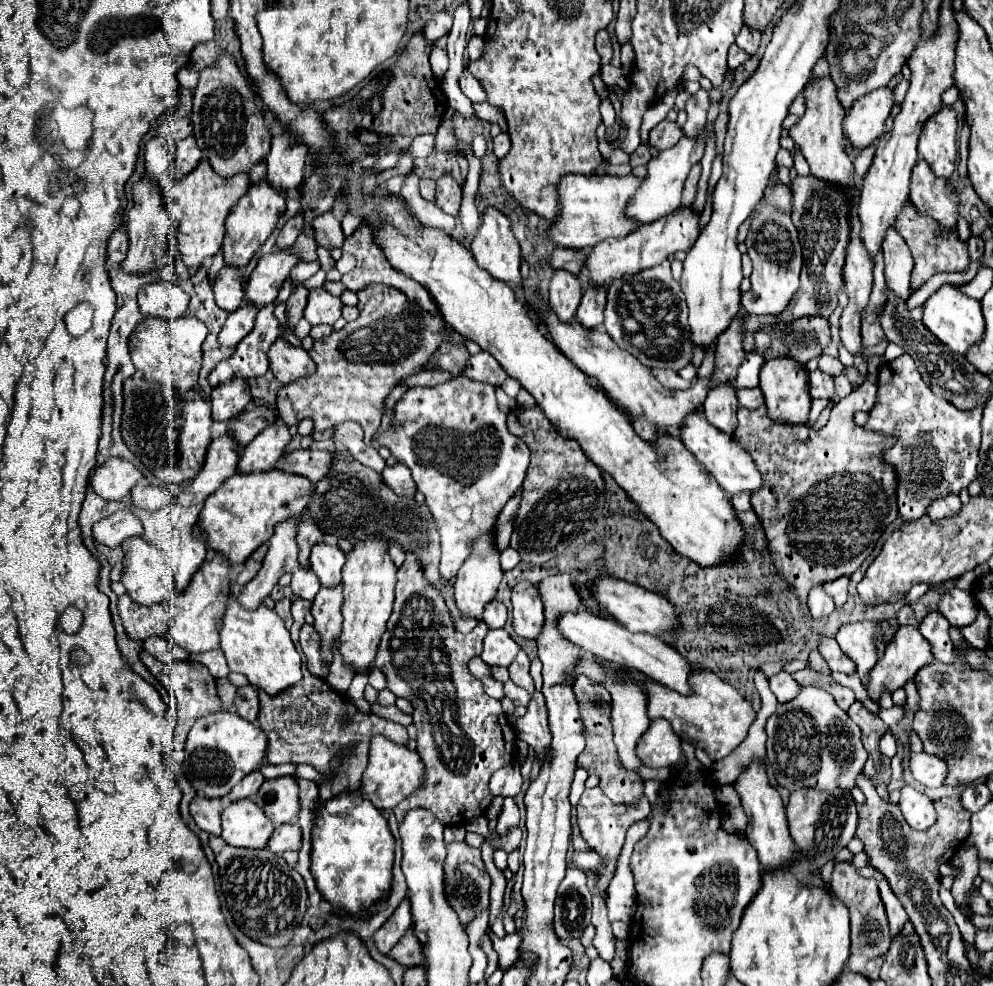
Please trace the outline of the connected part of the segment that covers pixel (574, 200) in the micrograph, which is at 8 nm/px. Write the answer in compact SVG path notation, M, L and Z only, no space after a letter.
M567 174L557 184L559 194L559 214L551 228L547 230L547 236L553 244L573 250L585 250L593 248L595 244L607 240L607 238L621 238L627 236L627 232L639 228L635 220L629 220L625 216L625 206L629 198L637 192L639 184L643 180L635 176L583 176L583 174Z

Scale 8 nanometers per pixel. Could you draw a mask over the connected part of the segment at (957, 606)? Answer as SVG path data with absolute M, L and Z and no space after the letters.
M951 588L937 604L937 610L941 612L941 616L951 624L951 626L967 626L975 620L977 614L977 606L973 602L971 592L967 590L959 590L959 588Z

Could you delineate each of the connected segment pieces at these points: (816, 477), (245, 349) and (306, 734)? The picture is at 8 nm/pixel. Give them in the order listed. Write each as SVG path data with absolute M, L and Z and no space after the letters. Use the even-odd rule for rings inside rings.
M868 374L862 385L833 406L831 418L821 430L813 430L803 424L789 426L773 422L765 408L747 410L739 406L737 410L739 426L733 438L755 458L757 468L763 472L763 488L753 494L751 504L765 528L775 566L785 582L795 588L803 610L807 610L807 592L811 586L835 580L843 574L853 574L873 552L885 528L899 516L895 500L895 468L891 468L891 464L883 464L883 452L887 452L895 440L891 440L891 436L879 436L879 432L867 432L853 422L853 412L872 408L877 388L877 376Z
M275 304L263 306L257 312L255 328L251 330L251 334L237 344L235 354L231 358L219 362L217 368L209 374L211 388L231 378L257 378L269 370L267 350L281 336L281 326L273 316L273 310Z
M293 598L293 606L291 606L291 614L293 614L293 626L291 626L291 638L300 653L303 666L303 680L299 684L295 684L295 688L287 688L285 692L281 692L279 696L267 696L265 692L259 692L259 700L261 700L261 712L259 712L259 726L261 730L267 734L269 738L269 746L267 746L267 762L269 764L311 764L313 768L317 768L323 774L329 774L329 760L343 750L345 746L349 746L351 742L357 742L357 746L353 748L353 752L349 752L349 756L343 760L341 768L337 770L335 780L327 782L329 788L333 790L333 794L341 794L341 792L357 792L359 790L359 782L361 782L361 774L367 768L367 752L369 752L369 742L371 736L387 736L387 740L399 744L399 746L407 746L409 736L407 736L407 728L379 718L375 714L365 716L361 714L349 698L345 698L343 694L337 694L335 690L329 688L329 684L323 678L317 678L312 675L306 667L306 658L302 652L299 634L301 626L303 626L303 618L305 614L311 610L311 602L303 600L303 598ZM341 716L349 716L351 722L347 726L341 724Z

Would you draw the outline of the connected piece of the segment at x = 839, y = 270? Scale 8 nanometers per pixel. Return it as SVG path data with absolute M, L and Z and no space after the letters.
M797 176L791 184L793 192L793 212L791 220L799 232L801 250L803 250L803 272L801 272L801 286L795 292L791 304L779 320L797 320L803 316L817 316L817 302L819 302L819 316L829 318L837 308L837 292L843 286L843 266L845 254L849 244L849 214L851 204L835 184L827 184L825 180L815 180L815 176Z

